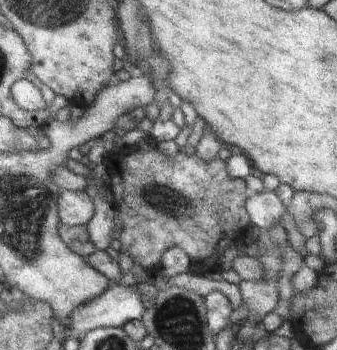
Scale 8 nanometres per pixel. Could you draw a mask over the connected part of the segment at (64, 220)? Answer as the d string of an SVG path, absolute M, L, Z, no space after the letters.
M64 189L59 197L58 209L61 224L66 224L66 226L87 224L94 212L92 200L85 190L76 192Z

